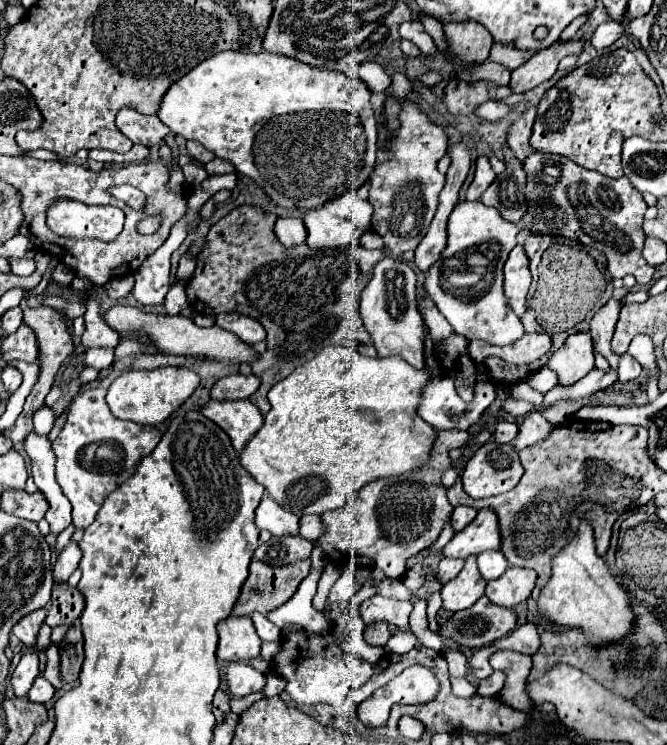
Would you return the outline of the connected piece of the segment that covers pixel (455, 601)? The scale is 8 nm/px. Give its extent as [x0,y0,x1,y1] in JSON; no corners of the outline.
[442,555,486,613]

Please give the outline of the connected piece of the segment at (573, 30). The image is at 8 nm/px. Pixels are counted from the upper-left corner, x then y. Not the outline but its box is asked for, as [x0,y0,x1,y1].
[560,15,588,42]

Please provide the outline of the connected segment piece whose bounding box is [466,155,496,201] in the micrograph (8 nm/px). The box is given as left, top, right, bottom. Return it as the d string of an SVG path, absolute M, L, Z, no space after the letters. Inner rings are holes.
M480 155L476 159L476 175L474 175L474 181L470 183L468 191L466 191L466 199L468 201L476 201L480 199L480 195L490 187L490 183L496 179L496 173L492 171L490 163L488 163L488 157L486 155Z

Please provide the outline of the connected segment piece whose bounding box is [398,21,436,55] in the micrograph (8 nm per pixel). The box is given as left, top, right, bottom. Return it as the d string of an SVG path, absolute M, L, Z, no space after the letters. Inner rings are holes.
M404 21L404 23L400 23L400 27L398 27L398 31L400 31L400 35L404 37L404 39L410 39L414 45L418 45L424 53L434 53L436 51L436 47L434 47L434 43L432 43L432 37L424 31L424 27L422 27L422 23L420 21Z

